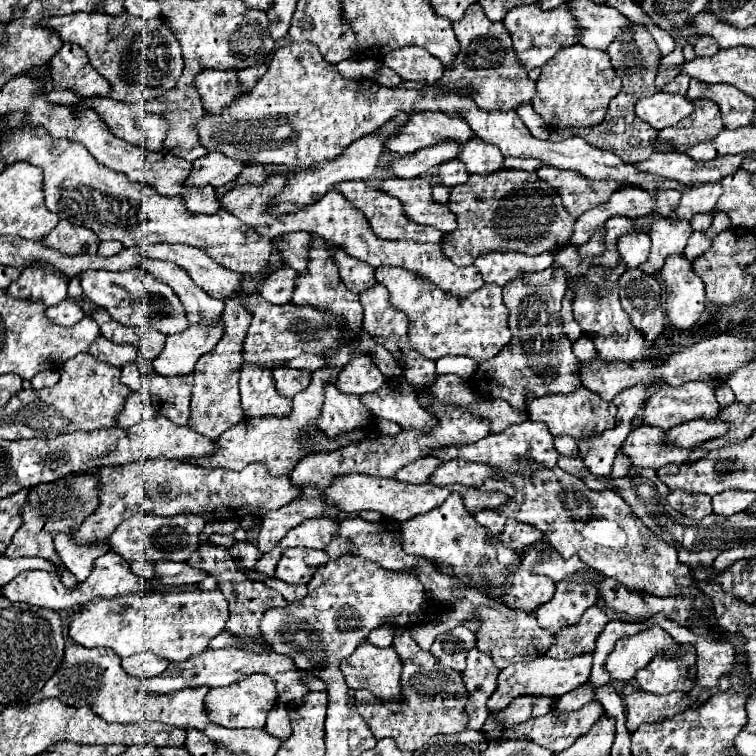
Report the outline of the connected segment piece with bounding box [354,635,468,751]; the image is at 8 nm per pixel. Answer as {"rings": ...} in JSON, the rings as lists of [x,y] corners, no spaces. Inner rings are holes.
{"rings":[[[398,635],[392,645],[402,659],[402,687],[404,687],[404,707],[400,713],[392,715],[388,707],[378,701],[370,691],[356,691],[354,693],[354,703],[358,713],[366,719],[370,731],[374,733],[376,739],[390,737],[396,741],[396,745],[404,751],[416,751],[420,749],[430,737],[434,735],[448,735],[448,733],[458,733],[466,727],[466,715],[464,715],[464,705],[466,705],[466,687],[462,683],[462,675],[456,671],[446,671],[446,669],[436,669],[440,665],[428,651],[422,651],[410,635]]]}

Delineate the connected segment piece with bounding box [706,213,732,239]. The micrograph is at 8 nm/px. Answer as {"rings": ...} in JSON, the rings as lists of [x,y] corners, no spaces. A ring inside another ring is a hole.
{"rings":[[[716,213],[716,215],[714,215],[714,221],[712,221],[712,225],[710,225],[710,229],[706,231],[706,235],[708,235],[710,239],[714,239],[718,233],[726,231],[728,227],[732,227],[728,215],[724,215],[724,213]]]}

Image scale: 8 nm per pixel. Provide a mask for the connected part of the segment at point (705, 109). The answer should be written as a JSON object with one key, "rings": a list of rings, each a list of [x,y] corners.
{"rings":[[[696,99],[692,101],[694,111],[684,123],[678,123],[676,127],[666,127],[658,135],[670,143],[674,143],[680,151],[686,151],[688,147],[708,141],[714,135],[718,135],[724,125],[720,119],[720,109],[714,101],[708,99]]]}

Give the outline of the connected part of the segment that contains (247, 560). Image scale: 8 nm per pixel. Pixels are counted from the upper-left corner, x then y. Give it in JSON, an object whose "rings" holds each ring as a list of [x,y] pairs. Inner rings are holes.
{"rings":[[[238,541],[238,543],[234,543],[234,547],[230,549],[230,553],[232,553],[232,557],[236,557],[240,561],[240,565],[244,569],[252,569],[256,565],[256,561],[260,559],[258,549],[250,541]]]}

